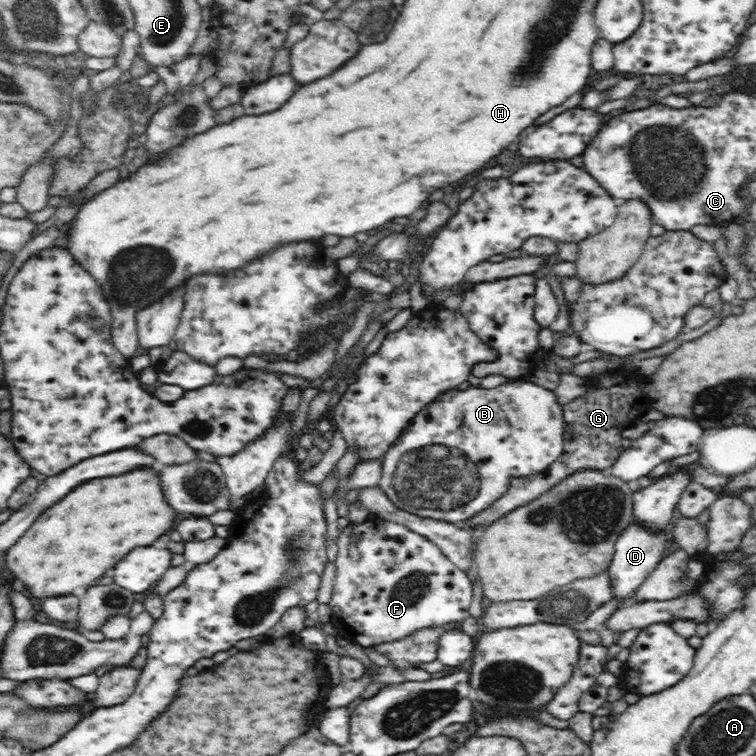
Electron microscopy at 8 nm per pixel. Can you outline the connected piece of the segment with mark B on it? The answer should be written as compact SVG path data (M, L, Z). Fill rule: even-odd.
M508 381L501 386L492 388L492 390L485 390L485 388L480 386L470 386L467 390L457 390L454 388L451 391L443 393L436 402L432 402L421 412L418 412L411 420L410 426L399 436L395 445L385 452L384 456L382 456L382 478L378 482L378 487L386 493L387 498L397 508L406 510L408 513L448 521L457 525L462 524L462 520L468 520L468 518L478 515L478 512L486 510L488 506L502 499L502 496L508 492L512 479L540 474L542 470L546 470L563 452L565 428L563 407L558 404L556 394L530 381Z

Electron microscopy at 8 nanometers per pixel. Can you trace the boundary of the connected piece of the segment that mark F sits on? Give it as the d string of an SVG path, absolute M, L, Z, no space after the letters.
M382 517L368 518L361 524L351 523L340 530L340 535L335 540L338 545L337 558L335 565L337 573L334 580L334 588L332 590L332 598L329 606L332 609L333 623L337 630L345 636L351 643L360 644L362 647L374 647L378 644L386 644L396 642L404 638L406 635L414 634L421 628L437 627L449 622L462 622L466 617L470 616L468 608L472 602L472 582L468 579L466 570L457 567L431 540L425 536L412 532L412 529L406 528L406 525L398 524L397 521L383 519Z

